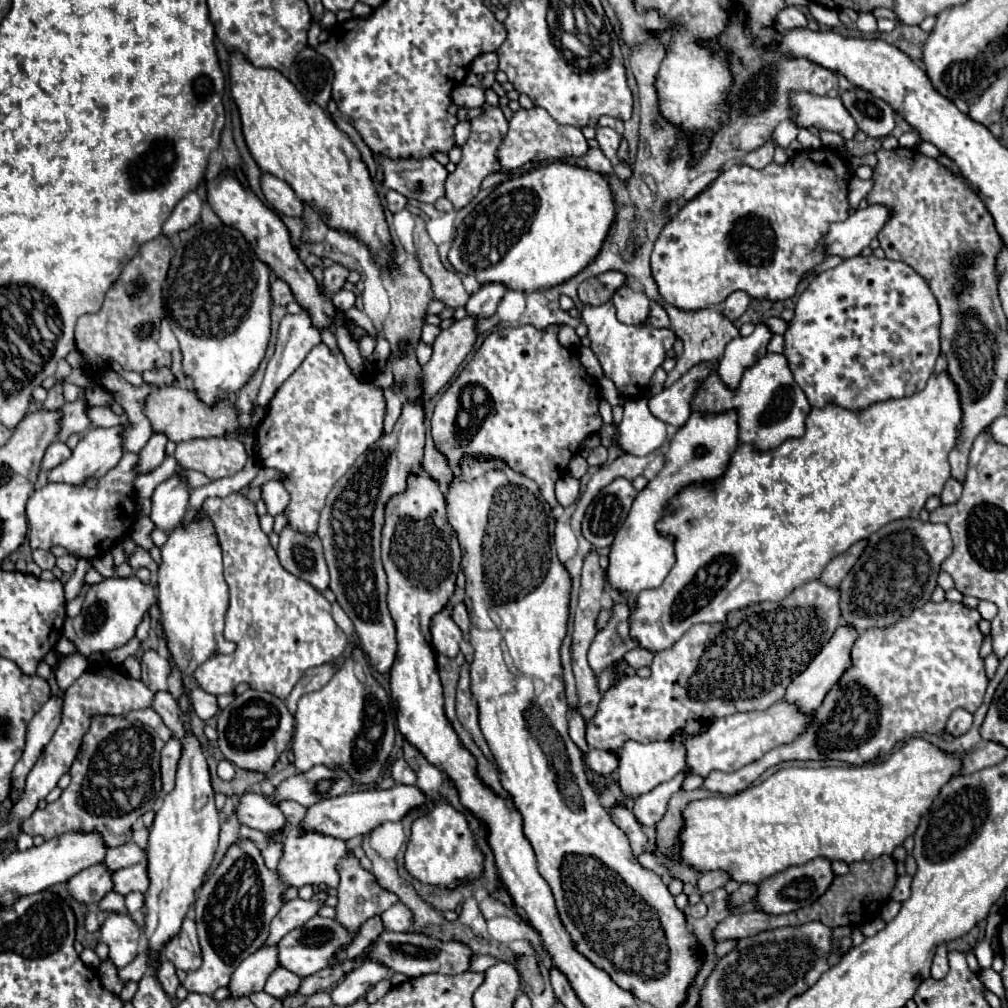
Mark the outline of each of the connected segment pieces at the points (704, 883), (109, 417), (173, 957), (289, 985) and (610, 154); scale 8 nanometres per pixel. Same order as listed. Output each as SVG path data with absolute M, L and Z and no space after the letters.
M703 872L697 880L697 892L705 894L705 892L713 892L721 886L725 886L725 882L729 880L729 876L725 872Z
M91 407L88 412L93 427L112 427L127 422L127 416L116 415L109 407Z
M185 918L181 932L167 942L167 946L163 948L163 956L173 962L175 968L191 972L195 968L199 968L201 964L201 948L197 942L197 932L195 932L195 922Z
M279 966L273 970L273 974L267 978L265 982L265 992L271 994L273 998L285 998L285 996L291 996L297 992L301 984L301 978L295 976L293 972L289 972L287 968Z
M597 128L597 142L603 154L611 160L617 162L617 148L621 142L621 136L613 128Z

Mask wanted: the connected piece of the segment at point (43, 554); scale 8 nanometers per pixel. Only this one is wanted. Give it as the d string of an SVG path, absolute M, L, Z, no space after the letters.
M33 550L33 560L41 570L51 570L55 566L55 556L47 550Z

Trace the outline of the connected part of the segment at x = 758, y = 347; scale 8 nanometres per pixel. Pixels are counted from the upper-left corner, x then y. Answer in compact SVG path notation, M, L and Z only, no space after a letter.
M757 324L751 336L739 336L727 344L725 354L719 362L719 376L729 388L735 388L739 384L741 374L747 366L753 366L759 358L765 356L765 346L769 338L769 328L765 324Z

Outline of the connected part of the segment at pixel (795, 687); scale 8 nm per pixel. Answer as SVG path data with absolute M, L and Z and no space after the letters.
M841 624L837 628L837 632L833 634L833 638L827 642L827 646L821 648L821 652L811 660L811 664L799 674L795 676L795 680L787 686L787 692L785 692L785 700L789 704L795 704L799 712L803 714L809 714L813 710L819 708L819 704L823 702L825 694L839 682L841 674L851 666L851 660L849 660L849 652L851 652L851 646L853 642L857 640L857 630L851 628L849 624Z

